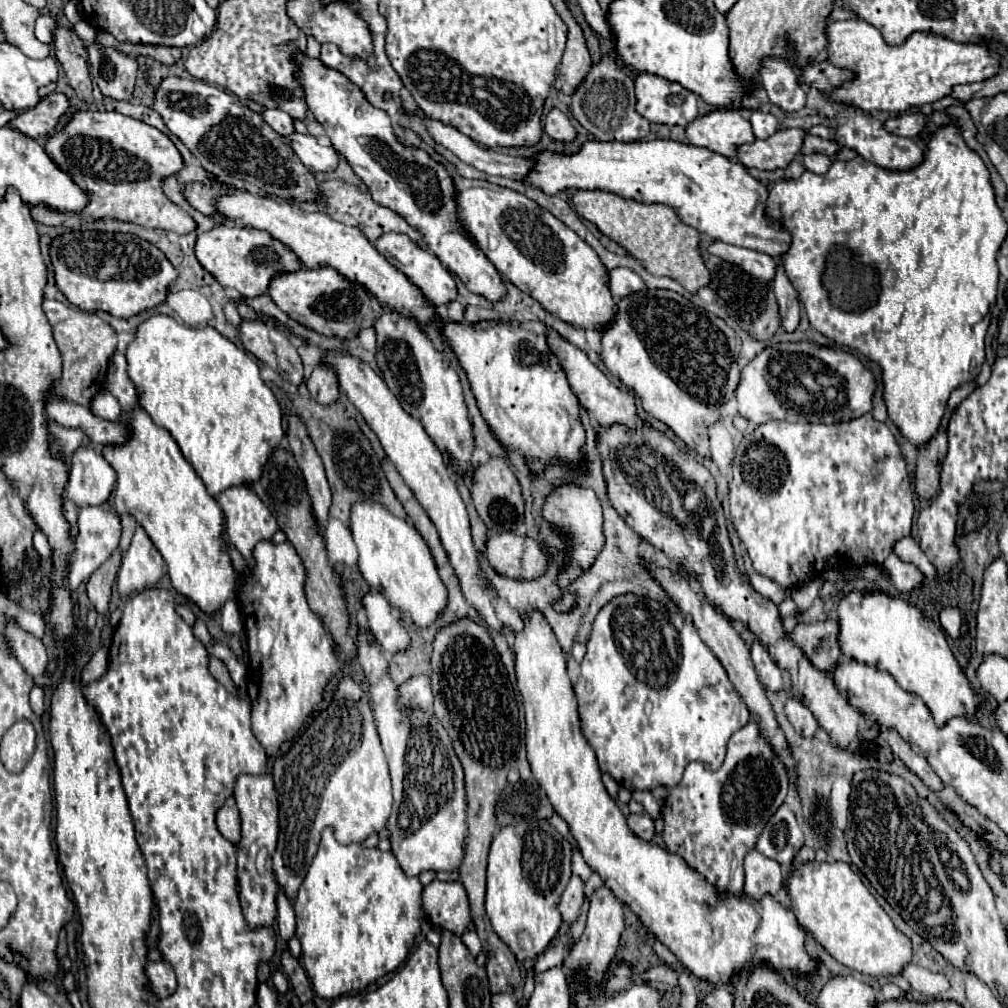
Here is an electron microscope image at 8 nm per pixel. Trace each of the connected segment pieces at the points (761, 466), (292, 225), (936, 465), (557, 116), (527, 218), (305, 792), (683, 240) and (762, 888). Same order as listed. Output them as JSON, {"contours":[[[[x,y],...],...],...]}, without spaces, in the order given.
{"contours":[[[[871,413],[847,421],[847,423],[835,423],[835,425],[821,425],[821,423],[789,423],[789,421],[767,421],[759,425],[751,435],[745,435],[743,441],[737,447],[735,455],[735,465],[733,465],[733,481],[729,485],[729,495],[731,495],[731,517],[733,525],[737,529],[739,539],[747,547],[747,553],[753,561],[753,569],[769,577],[771,581],[779,583],[785,589],[797,587],[813,577],[817,577],[821,571],[827,567],[841,567],[847,565],[847,555],[849,555],[849,567],[861,567],[865,565],[883,565],[883,561],[889,557],[893,551],[893,545],[911,533],[915,509],[913,504],[914,492],[911,486],[911,477],[907,473],[907,463],[901,455],[901,449],[897,445],[895,435],[889,431],[885,423],[877,423]]],[[[187,183],[183,185],[181,193],[189,201],[189,205],[203,215],[221,215],[231,219],[237,227],[253,227],[267,231],[277,241],[283,241],[283,245],[287,245],[307,269],[333,267],[349,281],[363,285],[379,299],[381,305],[389,305],[403,315],[415,317],[421,323],[429,323],[435,319],[433,305],[423,299],[421,291],[413,283],[409,283],[409,279],[401,271],[397,271],[353,225],[343,225],[319,211],[303,211],[295,203],[279,203],[269,195],[261,197],[239,187],[225,187],[219,183]]],[[[937,431],[931,441],[919,447],[917,451],[917,469],[915,469],[915,491],[921,503],[927,503],[935,497],[939,489],[939,469],[947,455],[947,433]]],[[[551,109],[549,115],[545,117],[545,125],[543,125],[545,133],[553,139],[553,141],[561,141],[561,143],[573,143],[577,139],[577,131],[571,123],[571,119],[561,113],[559,109]]],[[[441,163],[449,169],[449,175],[459,189],[457,205],[461,223],[507,281],[511,281],[529,297],[537,299],[545,311],[569,323],[571,327],[603,329],[615,319],[617,303],[611,293],[607,293],[607,277],[603,277],[607,267],[573,229],[567,229],[567,225],[525,195],[489,181],[471,181],[459,177],[451,163]]],[[[343,675],[339,679],[329,707],[307,725],[307,729],[283,755],[283,759],[275,759],[273,781],[279,799],[279,843],[277,851],[273,853],[273,871],[279,887],[293,899],[303,881],[303,875],[307,873],[307,867],[311,865],[317,843],[321,839],[321,831],[325,827],[331,825],[335,829],[337,841],[343,845],[361,843],[371,833],[381,831],[387,825],[387,817],[391,815],[391,779],[385,753],[375,729],[369,695],[351,675]]],[[[579,189],[573,193],[573,207],[583,219],[597,225],[603,235],[617,241],[635,259],[645,261],[645,269],[649,273],[671,277],[679,281],[689,293],[697,293],[699,287],[705,287],[709,283],[709,271],[697,251],[699,231],[685,225],[669,205],[641,203],[601,189]]],[[[751,849],[745,857],[745,895],[759,899],[765,893],[777,895],[783,887],[783,875],[777,861]]]]}

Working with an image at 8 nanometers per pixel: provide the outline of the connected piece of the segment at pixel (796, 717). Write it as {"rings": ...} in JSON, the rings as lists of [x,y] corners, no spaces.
{"rings":[[[789,699],[789,701],[785,703],[785,713],[787,713],[791,725],[795,727],[795,731],[797,731],[799,735],[807,737],[807,739],[813,737],[815,731],[819,729],[813,713],[811,713],[799,699]]]}

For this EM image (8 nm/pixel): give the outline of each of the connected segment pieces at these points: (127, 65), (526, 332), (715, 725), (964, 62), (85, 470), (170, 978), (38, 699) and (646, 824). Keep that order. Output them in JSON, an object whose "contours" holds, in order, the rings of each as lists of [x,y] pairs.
{"contours":[[[[91,41],[85,49],[89,55],[91,75],[99,85],[101,93],[113,99],[131,99],[139,69],[137,57],[99,45],[99,41]]],[[[481,321],[477,325],[445,323],[443,333],[469,377],[483,419],[499,441],[507,443],[523,457],[541,463],[561,457],[573,467],[581,461],[585,431],[579,421],[579,401],[569,389],[557,357],[545,343],[547,327],[541,321]]],[[[625,593],[625,595],[617,595],[613,601],[609,601],[605,607],[599,609],[595,621],[593,621],[593,627],[591,627],[591,635],[587,639],[587,653],[585,653],[585,659],[581,661],[581,675],[575,683],[575,697],[577,697],[577,703],[579,703],[579,717],[581,717],[581,731],[583,735],[587,737],[589,745],[593,747],[595,755],[597,755],[597,761],[599,761],[599,769],[603,773],[609,773],[621,787],[629,789],[629,791],[637,791],[637,789],[645,789],[645,791],[651,791],[659,785],[665,785],[665,787],[675,787],[681,777],[683,777],[683,771],[687,767],[687,763],[691,761],[703,761],[703,765],[711,771],[719,769],[723,759],[725,759],[725,745],[729,741],[729,737],[739,731],[741,727],[747,725],[749,721],[749,709],[747,705],[743,703],[743,699],[739,697],[739,693],[735,691],[733,683],[729,681],[721,661],[713,655],[713,651],[703,643],[703,639],[699,637],[699,631],[695,629],[695,625],[679,613],[679,611],[673,611],[673,609],[665,609],[661,605],[655,605],[649,607],[647,603],[643,603],[637,595],[633,593]]],[[[855,17],[827,25],[829,61],[835,67],[847,67],[855,73],[853,81],[833,91],[833,99],[853,103],[875,113],[903,113],[911,107],[935,103],[951,93],[955,85],[985,81],[1001,71],[1001,55],[987,43],[957,43],[953,39],[915,31],[901,45],[887,45],[881,33],[867,21]]],[[[81,445],[69,459],[69,483],[65,497],[77,507],[103,505],[115,487],[115,471],[101,453]]],[[[167,961],[149,963],[147,965],[147,977],[149,977],[149,987],[155,991],[155,995],[159,999],[175,993],[175,985],[177,985],[175,971],[171,969],[171,965],[167,965]]],[[[33,687],[31,691],[31,709],[35,713],[43,713],[45,711],[45,691],[41,687]]],[[[629,815],[627,817],[627,825],[629,829],[639,835],[643,841],[651,841],[655,835],[655,823],[651,819],[651,815]]]]}

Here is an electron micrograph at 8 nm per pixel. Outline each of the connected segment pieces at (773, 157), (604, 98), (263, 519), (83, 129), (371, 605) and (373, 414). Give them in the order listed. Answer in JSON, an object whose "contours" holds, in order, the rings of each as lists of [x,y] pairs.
{"contours":[[[[783,129],[767,139],[755,139],[753,143],[741,145],[737,149],[737,161],[747,169],[785,169],[799,153],[805,131],[801,129]]],[[[603,55],[599,63],[591,67],[583,83],[573,91],[571,115],[589,131],[597,141],[641,141],[649,133],[649,121],[635,111],[635,85],[617,55]]],[[[229,487],[221,495],[217,495],[217,501],[219,501],[219,505],[221,505],[223,513],[225,513],[229,543],[235,545],[235,549],[247,561],[247,567],[253,569],[255,567],[255,557],[253,557],[255,545],[259,541],[271,539],[273,533],[277,531],[277,521],[275,521],[273,513],[259,501],[259,497],[255,493],[251,493],[251,489],[245,489],[245,487]]],[[[75,111],[61,131],[47,137],[45,151],[59,169],[63,169],[81,189],[91,193],[91,201],[83,213],[55,213],[55,209],[47,209],[45,205],[33,205],[31,215],[37,223],[61,225],[69,217],[111,217],[143,227],[175,231],[179,235],[195,229],[195,221],[161,191],[161,181],[177,173],[183,167],[183,159],[171,139],[155,127],[115,111]]],[[[371,591],[369,595],[365,595],[363,607],[367,613],[367,625],[385,653],[397,655],[409,649],[411,637],[407,629],[391,613],[389,601],[379,591]]],[[[327,355],[323,359],[323,363],[331,365],[335,369],[335,373],[339,375],[339,387],[347,393],[349,401],[357,407],[357,411],[363,415],[363,419],[375,431],[375,435],[379,437],[379,441],[381,441],[381,445],[383,445],[383,449],[389,457],[389,461],[397,467],[397,471],[405,479],[405,483],[411,487],[415,499],[423,505],[423,509],[427,511],[427,515],[435,523],[439,537],[441,537],[441,543],[443,543],[443,549],[449,555],[449,563],[459,577],[465,599],[481,613],[481,617],[487,621],[489,627],[503,629],[503,623],[495,617],[495,611],[493,611],[493,605],[491,605],[493,589],[489,587],[489,583],[481,575],[481,569],[479,569],[479,563],[477,563],[477,553],[475,553],[475,547],[473,547],[473,541],[471,541],[471,531],[469,531],[467,509],[465,509],[461,495],[459,495],[459,491],[457,491],[457,487],[451,479],[451,471],[449,471],[447,463],[443,461],[441,451],[435,447],[431,437],[427,437],[421,421],[411,417],[407,411],[403,411],[401,403],[389,391],[383,377],[379,377],[361,359],[349,357],[349,355],[341,355],[341,357]]]]}

